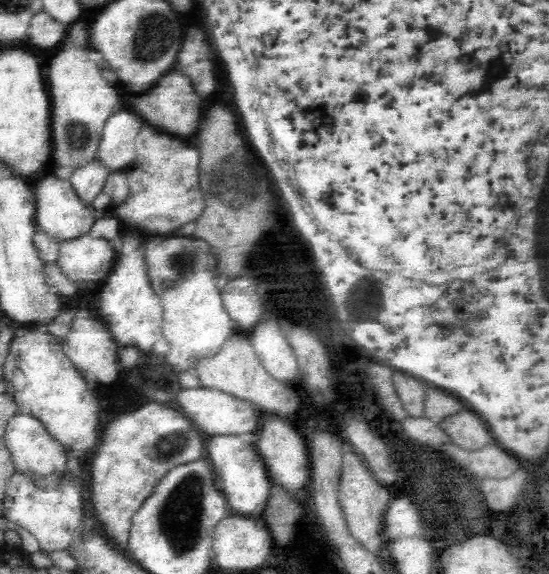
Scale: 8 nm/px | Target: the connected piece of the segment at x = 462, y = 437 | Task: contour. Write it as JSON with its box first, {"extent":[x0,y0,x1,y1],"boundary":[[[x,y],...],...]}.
{"extent":[438,409,491,449],"boundary":[[[460,409],[444,417],[438,425],[449,435],[451,443],[457,443],[465,449],[481,449],[483,443],[491,441],[485,425],[468,409]]]}

